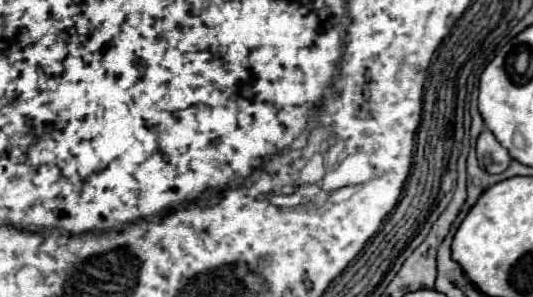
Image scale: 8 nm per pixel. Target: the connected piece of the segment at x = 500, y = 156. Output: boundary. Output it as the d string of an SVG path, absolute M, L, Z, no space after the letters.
M482 131L476 145L476 155L480 161L480 167L484 167L488 173L502 173L508 169L512 157L510 153L496 141L492 131Z

